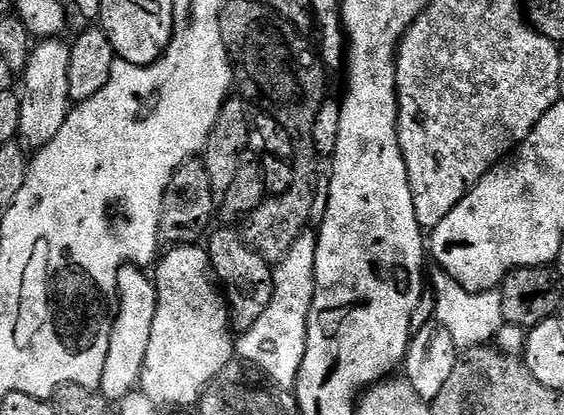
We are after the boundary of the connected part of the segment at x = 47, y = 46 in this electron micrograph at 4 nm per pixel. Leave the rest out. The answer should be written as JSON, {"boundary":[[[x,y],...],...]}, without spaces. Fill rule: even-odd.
{"boundary":[[[61,38],[42,39],[30,51],[28,63],[21,74],[25,91],[20,91],[19,133],[22,143],[38,150],[57,136],[71,110],[69,96],[69,56],[70,45]]]}

